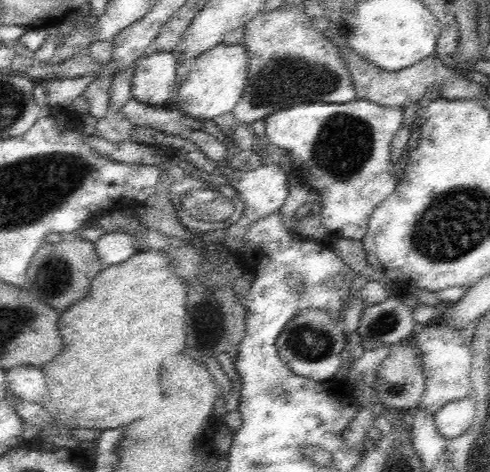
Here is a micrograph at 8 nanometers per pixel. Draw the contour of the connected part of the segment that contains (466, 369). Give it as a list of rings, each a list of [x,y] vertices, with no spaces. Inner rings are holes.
[[[432,324],[426,328],[418,328],[414,342],[420,349],[419,356],[425,378],[425,389],[420,405],[424,405],[434,414],[447,402],[468,397],[471,389],[472,353],[469,351],[469,344],[463,340],[462,331],[456,332],[448,327]]]

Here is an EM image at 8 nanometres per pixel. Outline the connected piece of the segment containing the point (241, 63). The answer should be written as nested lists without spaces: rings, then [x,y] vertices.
[[[216,44],[214,48],[191,59],[188,76],[176,87],[173,101],[166,105],[167,108],[182,109],[184,114],[200,118],[214,118],[230,112],[244,92],[248,65],[249,58],[243,44]]]

